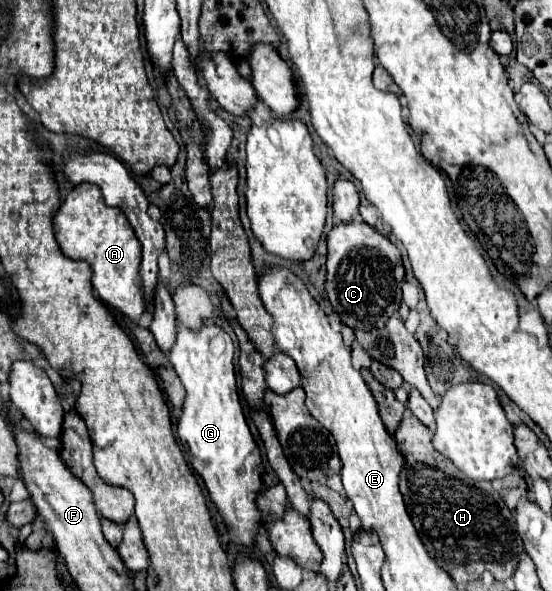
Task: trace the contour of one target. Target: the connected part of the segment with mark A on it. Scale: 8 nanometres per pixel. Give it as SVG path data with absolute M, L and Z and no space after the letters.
M80 183L80 187L74 187L54 213L54 233L68 257L84 259L90 263L94 271L92 285L100 299L138 323L146 309L138 275L142 247L126 215L118 207L108 207L104 203L100 187L92 187L90 183Z

